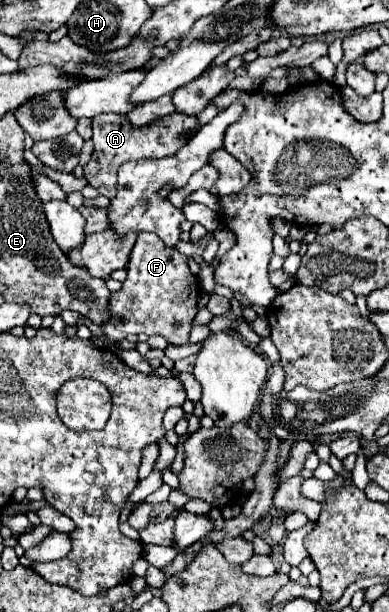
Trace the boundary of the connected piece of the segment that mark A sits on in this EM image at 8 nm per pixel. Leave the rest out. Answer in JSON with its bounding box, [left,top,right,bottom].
[84,113,196,199]

